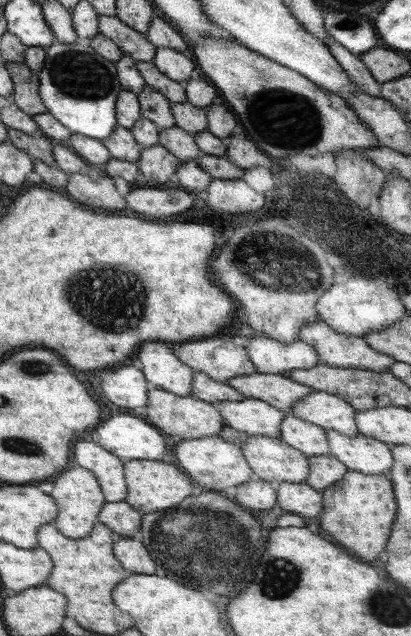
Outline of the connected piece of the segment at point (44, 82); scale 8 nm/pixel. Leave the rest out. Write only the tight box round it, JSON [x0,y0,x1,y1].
[24,39,122,140]

